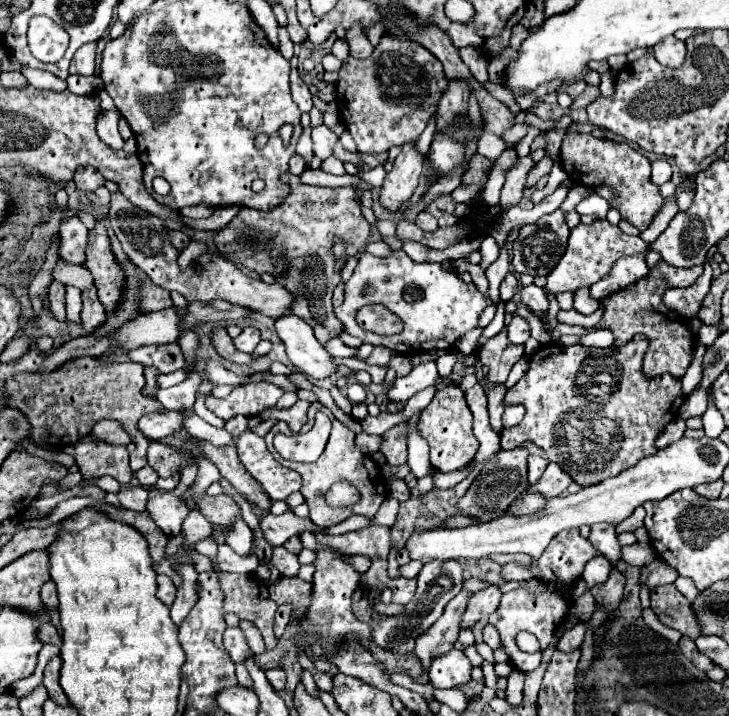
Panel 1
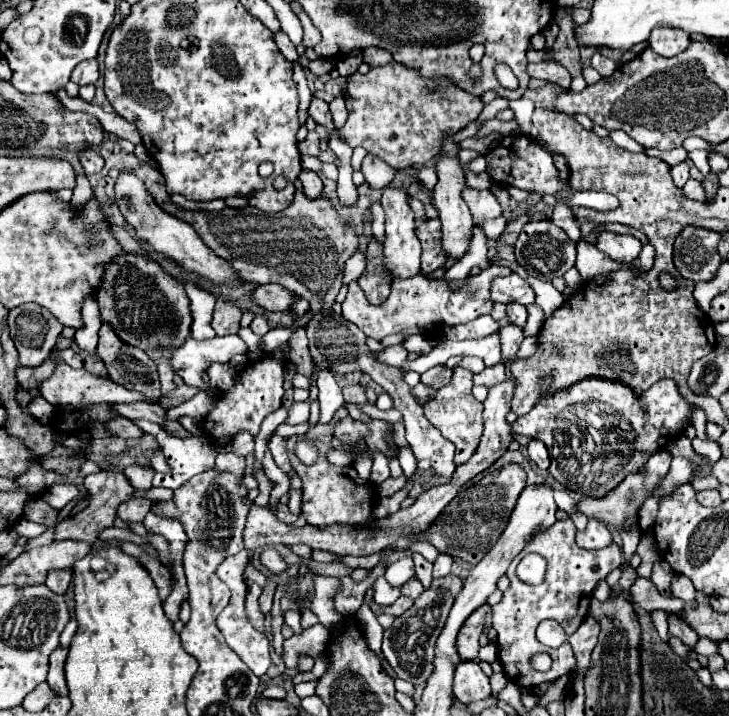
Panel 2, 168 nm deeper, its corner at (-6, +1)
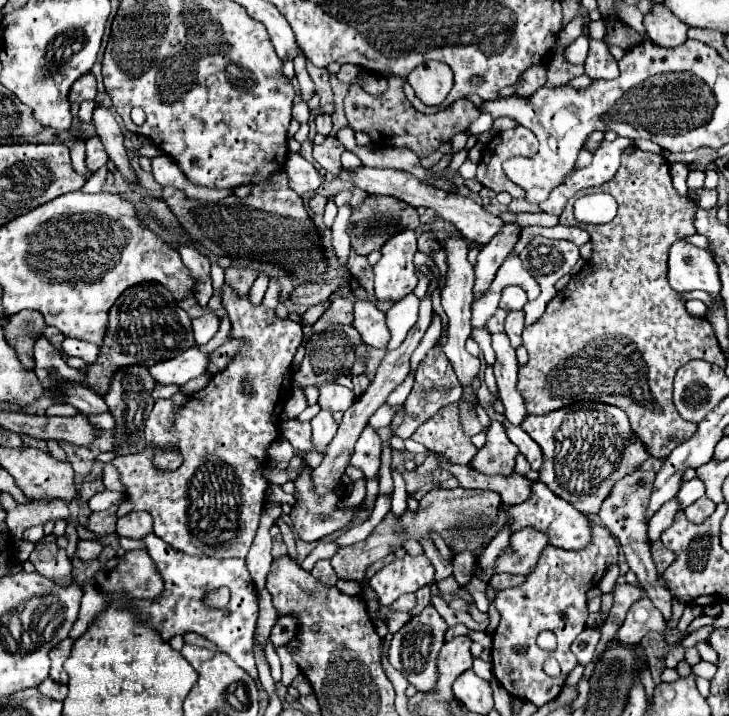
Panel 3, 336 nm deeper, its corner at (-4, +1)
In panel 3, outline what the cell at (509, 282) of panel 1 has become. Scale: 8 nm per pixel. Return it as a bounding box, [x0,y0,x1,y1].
[505,310,525,348]

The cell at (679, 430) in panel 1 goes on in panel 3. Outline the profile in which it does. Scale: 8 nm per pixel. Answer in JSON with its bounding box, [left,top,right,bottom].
[599,470,671,622]

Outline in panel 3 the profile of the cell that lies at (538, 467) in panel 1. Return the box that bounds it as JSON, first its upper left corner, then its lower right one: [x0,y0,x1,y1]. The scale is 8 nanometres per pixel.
[505,424,543,470]

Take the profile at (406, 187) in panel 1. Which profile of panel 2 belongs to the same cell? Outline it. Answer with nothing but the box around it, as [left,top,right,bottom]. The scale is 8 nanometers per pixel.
[381,186,421,280]

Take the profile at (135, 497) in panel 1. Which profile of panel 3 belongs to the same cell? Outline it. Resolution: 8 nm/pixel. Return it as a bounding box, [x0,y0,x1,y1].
[117,512,153,538]

